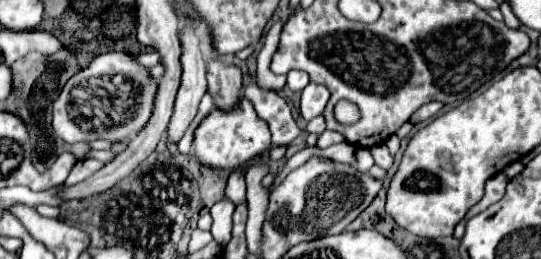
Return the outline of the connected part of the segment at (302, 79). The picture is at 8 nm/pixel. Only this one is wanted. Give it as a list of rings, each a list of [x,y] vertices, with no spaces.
[[[291,70],[287,74],[287,88],[293,92],[301,92],[309,84],[309,76],[303,70]]]

